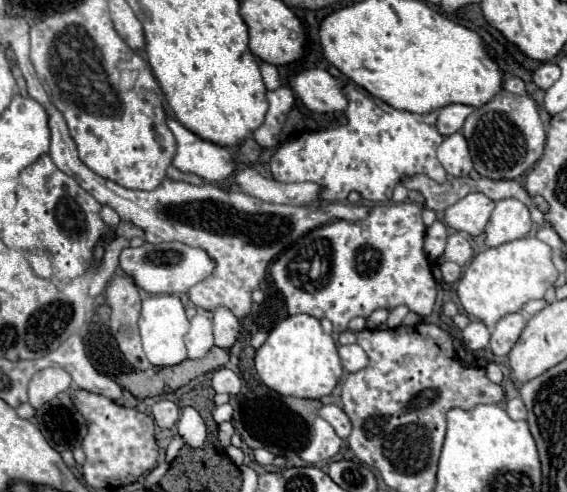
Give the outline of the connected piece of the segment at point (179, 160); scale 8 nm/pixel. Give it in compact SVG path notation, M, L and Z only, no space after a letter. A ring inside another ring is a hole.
M167 118L167 126L177 140L177 152L173 156L173 166L181 172L197 174L205 182L223 182L233 176L237 162L233 160L233 150L219 146L215 142L203 140L185 128L177 118Z

